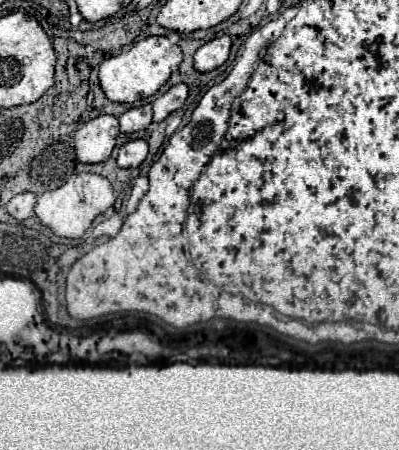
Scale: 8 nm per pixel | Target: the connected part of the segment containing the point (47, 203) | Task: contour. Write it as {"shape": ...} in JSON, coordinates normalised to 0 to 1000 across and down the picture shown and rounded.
{"shape":[[[206,382],[206,387],[175,391],[175,400],[160,413],[150,413],[140,422],[120,422],[105,436],[95,436],[90,480],[140,524],[155,524],[155,529],[201,529],[226,507],[231,489],[246,476],[256,476],[256,471],[266,471],[271,462],[286,458],[291,440],[296,440],[296,431],[286,427],[286,418],[281,418],[271,396],[261,396],[251,387]]]}

